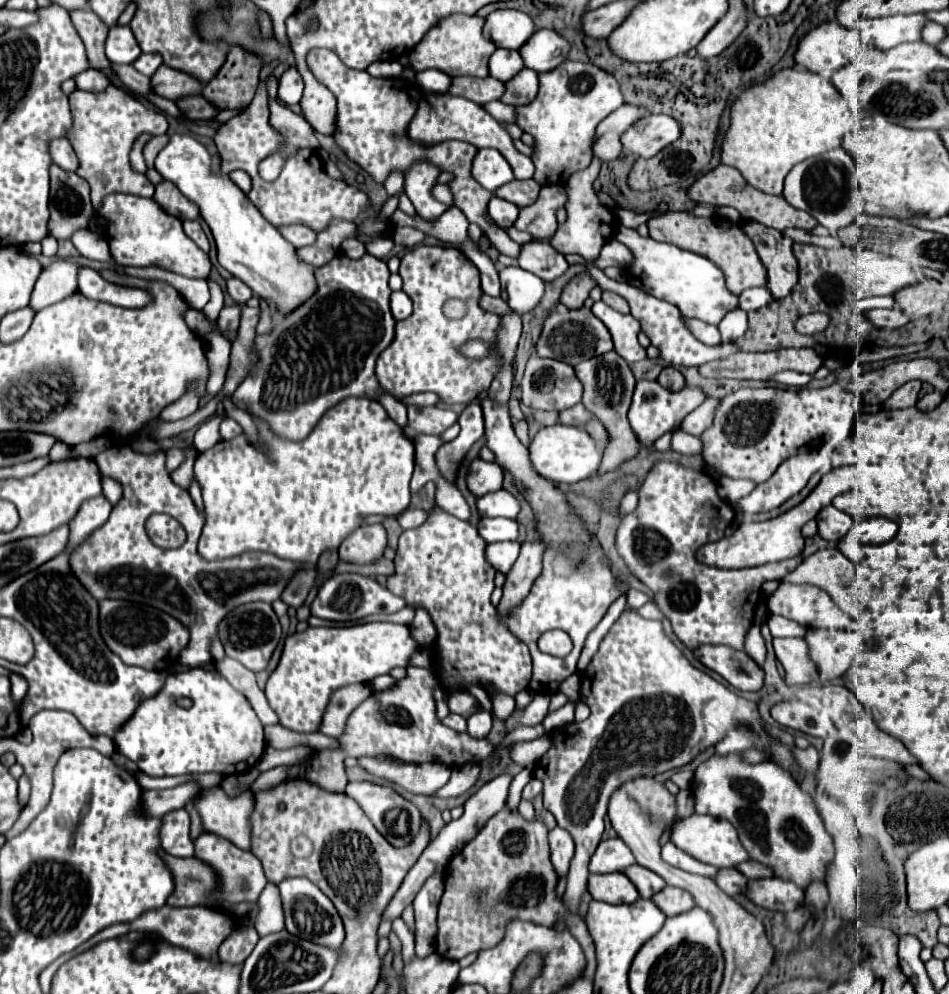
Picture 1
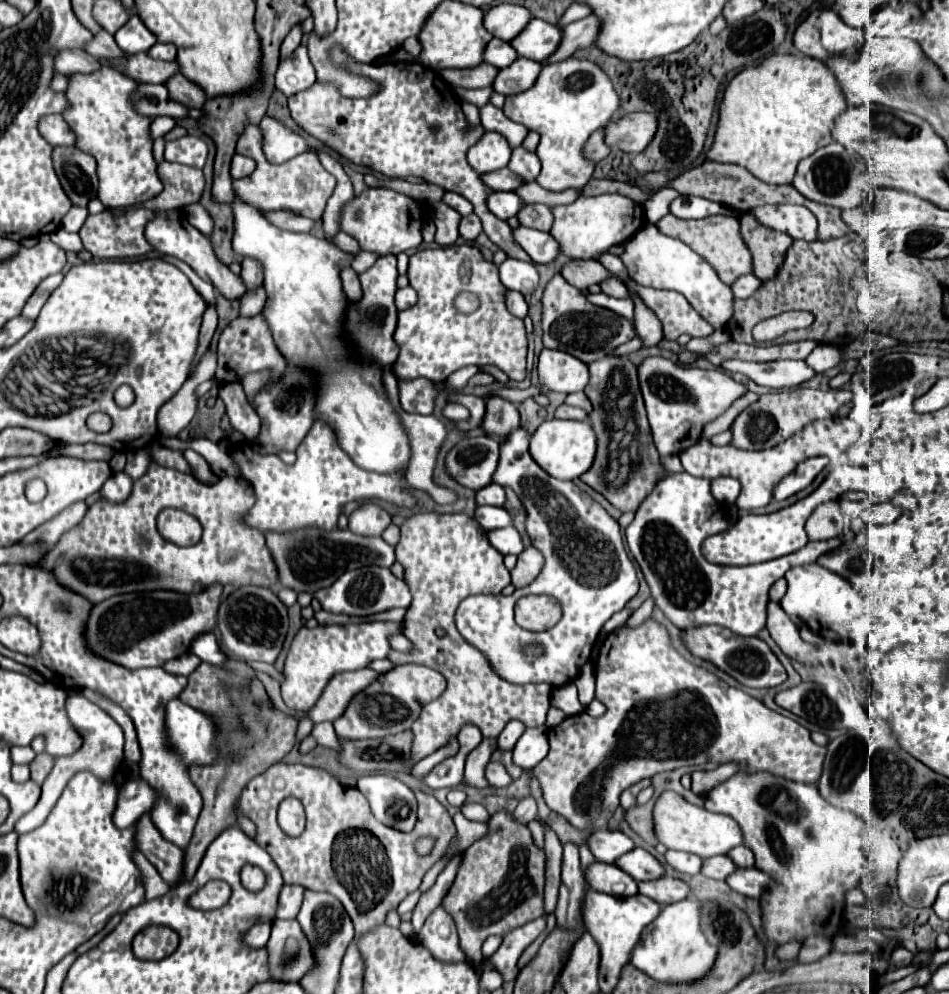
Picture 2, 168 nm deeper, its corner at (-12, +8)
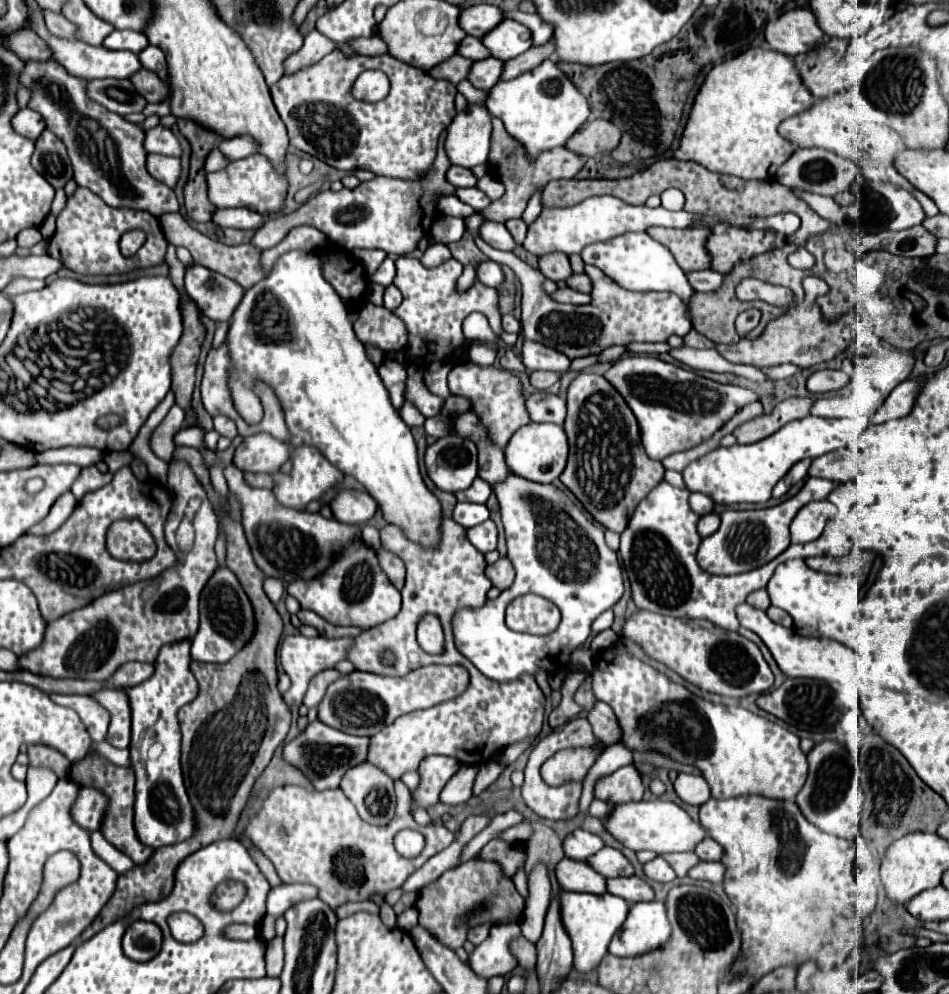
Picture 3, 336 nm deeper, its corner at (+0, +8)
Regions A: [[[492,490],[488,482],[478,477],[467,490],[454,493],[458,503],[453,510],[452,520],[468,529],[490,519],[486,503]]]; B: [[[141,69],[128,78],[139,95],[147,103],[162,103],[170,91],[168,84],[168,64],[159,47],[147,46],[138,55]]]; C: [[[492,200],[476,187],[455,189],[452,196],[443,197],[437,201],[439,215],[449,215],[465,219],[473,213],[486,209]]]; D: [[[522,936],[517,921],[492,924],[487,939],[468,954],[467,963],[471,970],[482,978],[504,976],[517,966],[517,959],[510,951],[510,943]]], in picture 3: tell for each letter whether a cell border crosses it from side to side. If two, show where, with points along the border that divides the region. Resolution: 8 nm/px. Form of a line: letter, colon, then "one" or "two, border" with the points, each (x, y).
A: two, border (458, 502), (473, 501), (485, 504)
B: two, border (142, 67), (149, 69), (160, 79), (167, 82)
C: two, border (453, 195), (467, 203), (475, 211)
D: one

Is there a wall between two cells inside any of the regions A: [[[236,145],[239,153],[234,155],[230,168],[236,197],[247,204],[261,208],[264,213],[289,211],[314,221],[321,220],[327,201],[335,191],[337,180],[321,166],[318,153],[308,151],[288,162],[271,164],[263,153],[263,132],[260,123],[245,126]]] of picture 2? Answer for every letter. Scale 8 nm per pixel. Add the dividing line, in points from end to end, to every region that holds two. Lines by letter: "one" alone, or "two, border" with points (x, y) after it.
A: two, border (238, 154), (241, 153), (250, 157), (255, 162), (255, 167), (247, 176), (234, 179)

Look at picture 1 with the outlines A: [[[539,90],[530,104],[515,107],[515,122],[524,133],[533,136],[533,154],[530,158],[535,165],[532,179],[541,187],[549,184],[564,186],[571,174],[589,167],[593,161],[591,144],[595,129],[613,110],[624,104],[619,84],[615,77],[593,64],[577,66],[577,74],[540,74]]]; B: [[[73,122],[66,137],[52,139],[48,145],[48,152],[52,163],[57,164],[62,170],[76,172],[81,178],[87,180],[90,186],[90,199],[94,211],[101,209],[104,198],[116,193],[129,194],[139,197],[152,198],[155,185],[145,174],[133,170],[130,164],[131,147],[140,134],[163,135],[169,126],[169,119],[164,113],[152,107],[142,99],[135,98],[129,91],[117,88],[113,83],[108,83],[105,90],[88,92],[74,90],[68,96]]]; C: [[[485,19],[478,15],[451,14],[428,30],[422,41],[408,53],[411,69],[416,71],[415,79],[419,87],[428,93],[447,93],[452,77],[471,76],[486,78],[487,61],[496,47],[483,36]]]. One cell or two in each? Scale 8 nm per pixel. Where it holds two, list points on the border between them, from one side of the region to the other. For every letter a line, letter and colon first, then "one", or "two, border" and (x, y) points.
A: one
B: two, border (66, 137), (78, 161), (76, 171)
C: two, border (416, 72), (434, 68), (440, 69), (451, 77)

